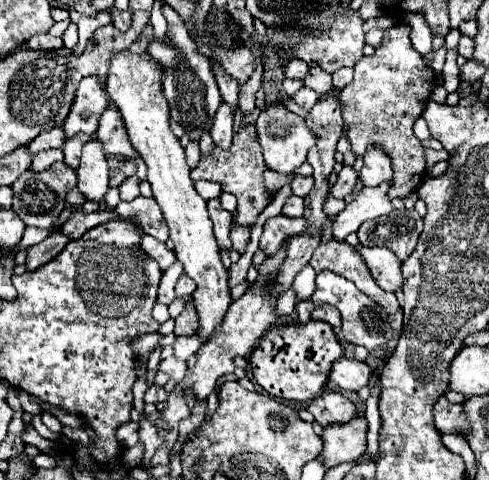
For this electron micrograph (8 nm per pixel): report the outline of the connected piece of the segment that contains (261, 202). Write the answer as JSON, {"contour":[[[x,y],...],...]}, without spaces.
{"contour":[[[244,125],[234,135],[234,141],[232,141],[230,149],[224,151],[220,147],[214,147],[212,153],[206,155],[206,159],[202,159],[196,169],[192,169],[190,177],[192,177],[192,181],[198,181],[198,179],[218,181],[220,187],[222,187],[222,191],[236,195],[238,207],[236,207],[236,213],[232,217],[232,227],[238,227],[238,225],[240,227],[254,227],[258,215],[270,203],[270,193],[266,191],[264,179],[262,179],[264,171],[266,171],[266,163],[262,159],[256,127],[254,125]]]}

